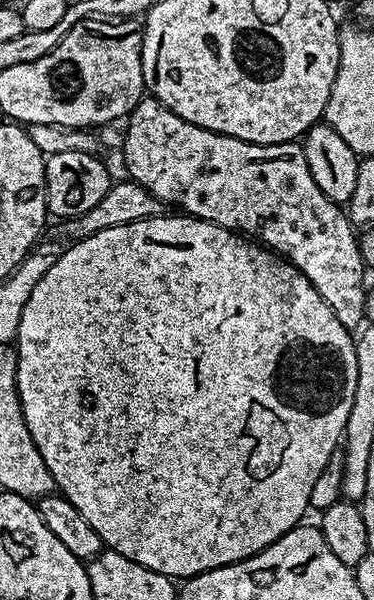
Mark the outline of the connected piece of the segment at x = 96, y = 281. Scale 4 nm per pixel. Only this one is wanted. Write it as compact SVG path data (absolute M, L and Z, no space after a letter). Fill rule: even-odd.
M163 213L154 215L150 219L116 225L112 229L100 229L100 233L92 233L92 237L84 237L71 242L70 248L63 255L59 254L55 258L52 269L48 269L48 273L44 273L44 277L40 277L40 281L32 289L32 297L28 297L28 305L24 305L24 317L20 317L20 329L16 340L18 357L16 385L28 433L32 435L32 441L36 443L36 449L40 451L44 465L48 465L54 478L55 488L62 498L67 499L78 510L80 517L84 517L84 521L88 521L88 525L92 525L96 533L100 533L103 544L109 550L136 561L136 565L144 565L144 569L152 569L161 575L169 575L175 581L185 581L205 571L252 557L257 551L263 551L284 533L288 533L293 527L303 522L302 514L310 507L312 485L316 482L316 477L320 477L320 473L324 471L330 458L335 456L344 438L348 409L352 409L352 397L356 391L356 349L354 348L355 336L346 327L340 325L340 321L336 321L336 315L332 313L332 309L328 309L320 293L316 293L308 277L304 277L304 273L300 273L300 269L296 269L287 259L239 235L237 231L229 231L220 225L196 219L185 213L170 214L174 215Z

